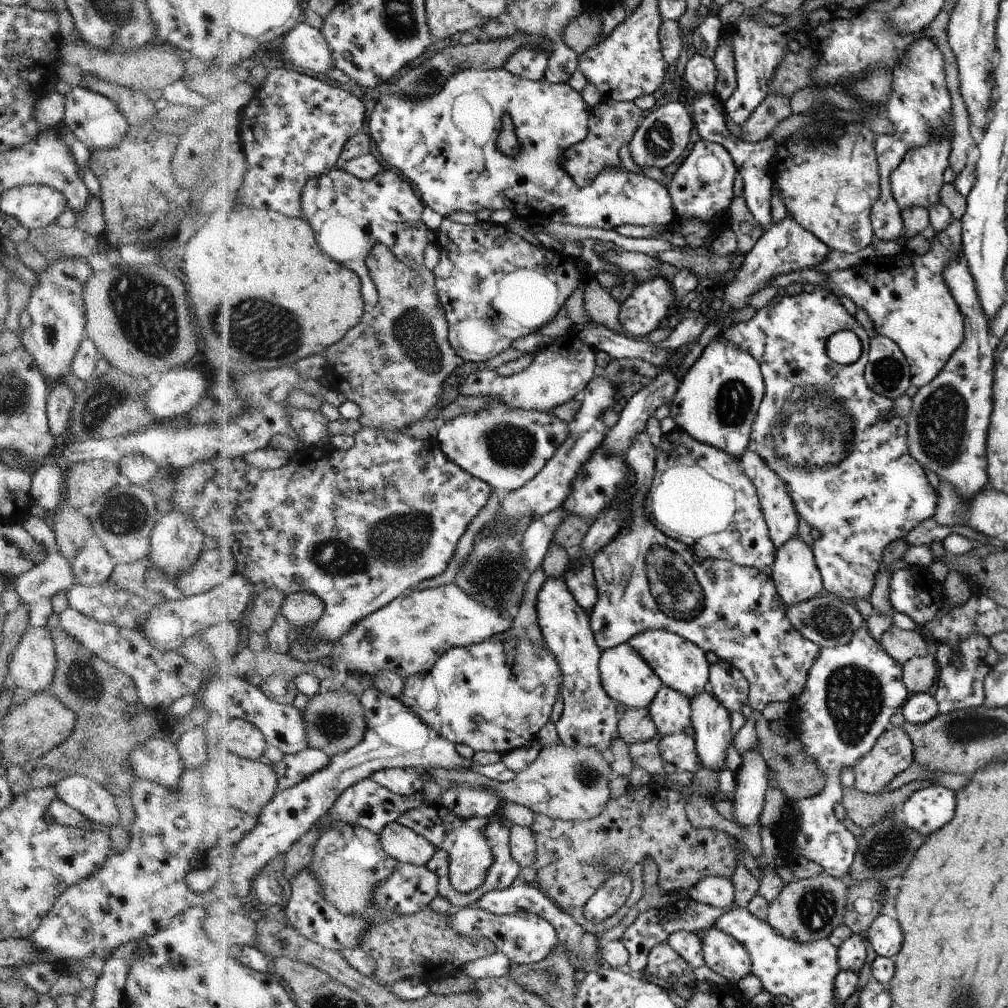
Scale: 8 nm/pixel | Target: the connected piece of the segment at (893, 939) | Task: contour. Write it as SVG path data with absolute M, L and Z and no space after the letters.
M880 915L872 922L867 940L877 956L894 958L902 946L902 930L894 918Z

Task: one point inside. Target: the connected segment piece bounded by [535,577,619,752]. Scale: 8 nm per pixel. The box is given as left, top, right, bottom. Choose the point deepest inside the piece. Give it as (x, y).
(589, 719)

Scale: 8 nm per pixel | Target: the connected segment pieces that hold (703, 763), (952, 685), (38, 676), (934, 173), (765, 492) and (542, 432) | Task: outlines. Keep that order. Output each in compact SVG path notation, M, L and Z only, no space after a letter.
M709 687L691 702L691 726L694 728L695 752L699 755L699 766L702 769L718 773L726 769L728 750L733 742L730 714L715 700Z
M972 631L965 639L957 642L957 648L964 659L962 668L954 668L949 661L953 652L952 646L940 641L936 642L938 647L934 655L935 665L938 667L938 678L936 679L936 694L934 696L939 706L939 713L950 715L955 711L968 711L969 709L978 709L986 701L984 699L983 681L991 670L992 666L999 662L1001 656L996 653L989 640L982 633Z
M29 627L12 652L5 682L34 694L50 691L56 666L50 631L44 627Z
M933 139L930 145L909 151L902 163L892 172L889 182L894 192L895 202L901 212L915 207L928 210L941 202L940 191L943 187L943 174L950 166L951 141Z
M749 449L741 457L743 474L754 484L757 491L757 498L759 499L760 509L766 522L770 541L776 550L780 550L794 536L798 536L798 512L795 510L794 503L792 503L790 491L787 490L785 483L764 463L764 460Z
M503 403L451 419L439 431L436 440L448 459L501 494L520 489L532 480L567 438L567 424L550 412L514 409Z

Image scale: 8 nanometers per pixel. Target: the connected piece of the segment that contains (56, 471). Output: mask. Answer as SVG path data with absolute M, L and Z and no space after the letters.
M44 463L34 472L31 481L30 495L34 504L52 512L58 509L62 498L62 470L56 463Z

